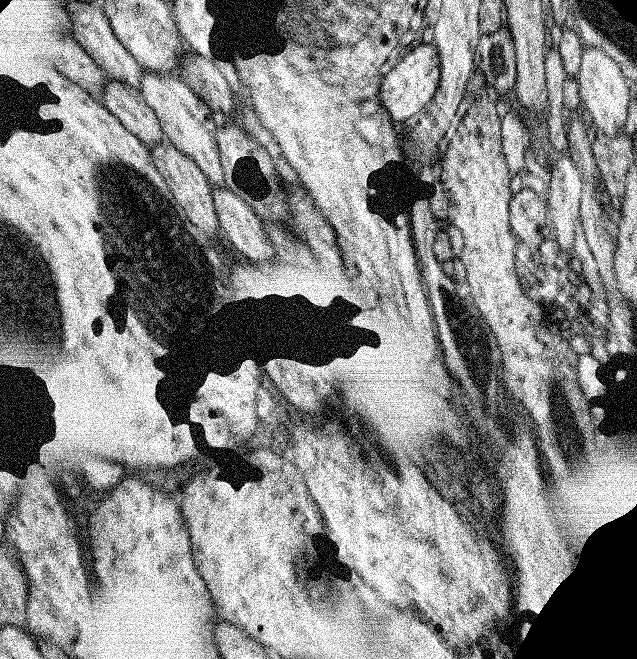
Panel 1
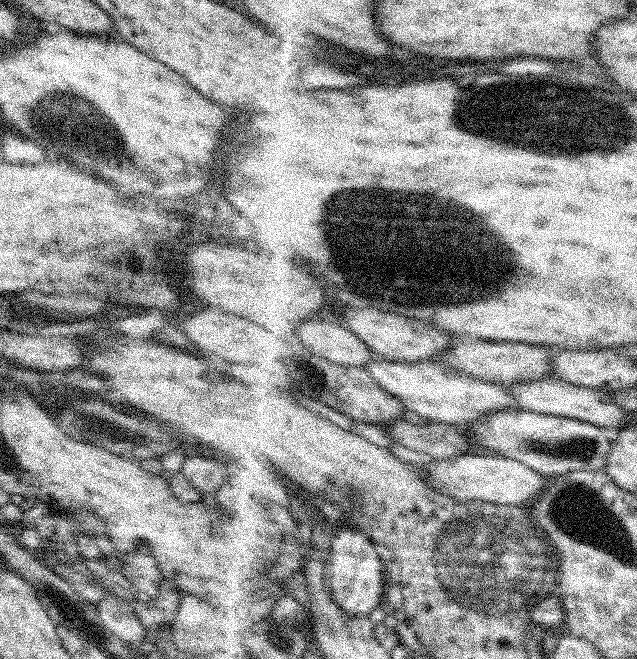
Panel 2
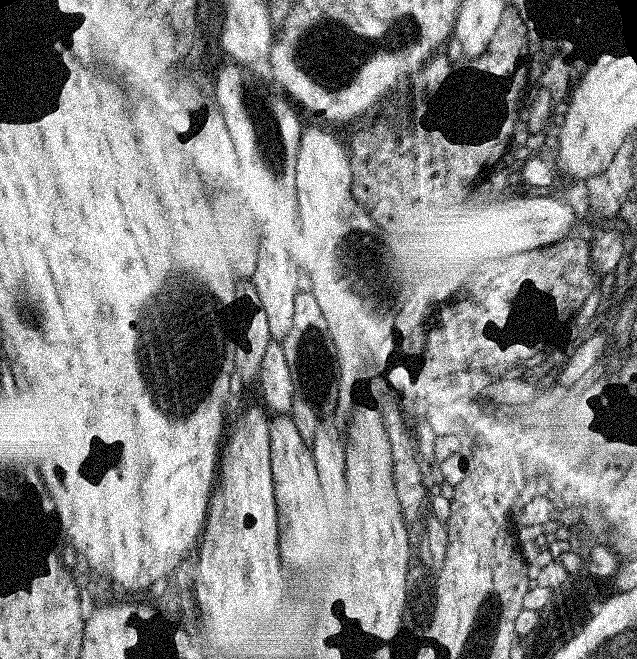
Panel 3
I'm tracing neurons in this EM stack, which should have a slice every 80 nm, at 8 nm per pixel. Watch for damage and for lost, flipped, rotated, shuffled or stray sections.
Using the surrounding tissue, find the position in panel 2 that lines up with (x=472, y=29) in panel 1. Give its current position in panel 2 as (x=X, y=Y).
(x=329, y=646)

